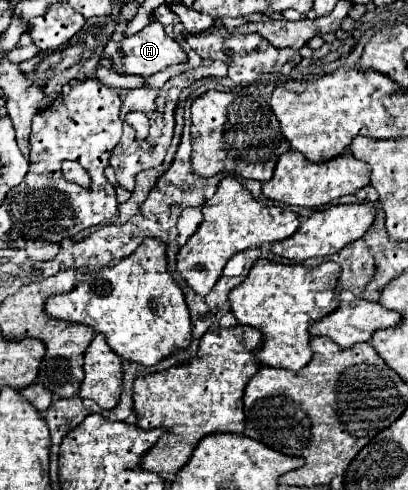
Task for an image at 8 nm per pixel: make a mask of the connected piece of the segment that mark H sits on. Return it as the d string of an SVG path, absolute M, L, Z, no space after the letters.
M152 21L147 24L145 28L137 32L135 36L125 36L121 42L109 42L105 46L105 52L103 52L103 58L101 58L101 66L105 68L111 68L119 74L137 74L141 78L147 78L147 76L153 76L165 68L171 68L171 66L177 66L177 64L185 64L187 62L187 54L185 50L165 34L163 30L163 24Z

